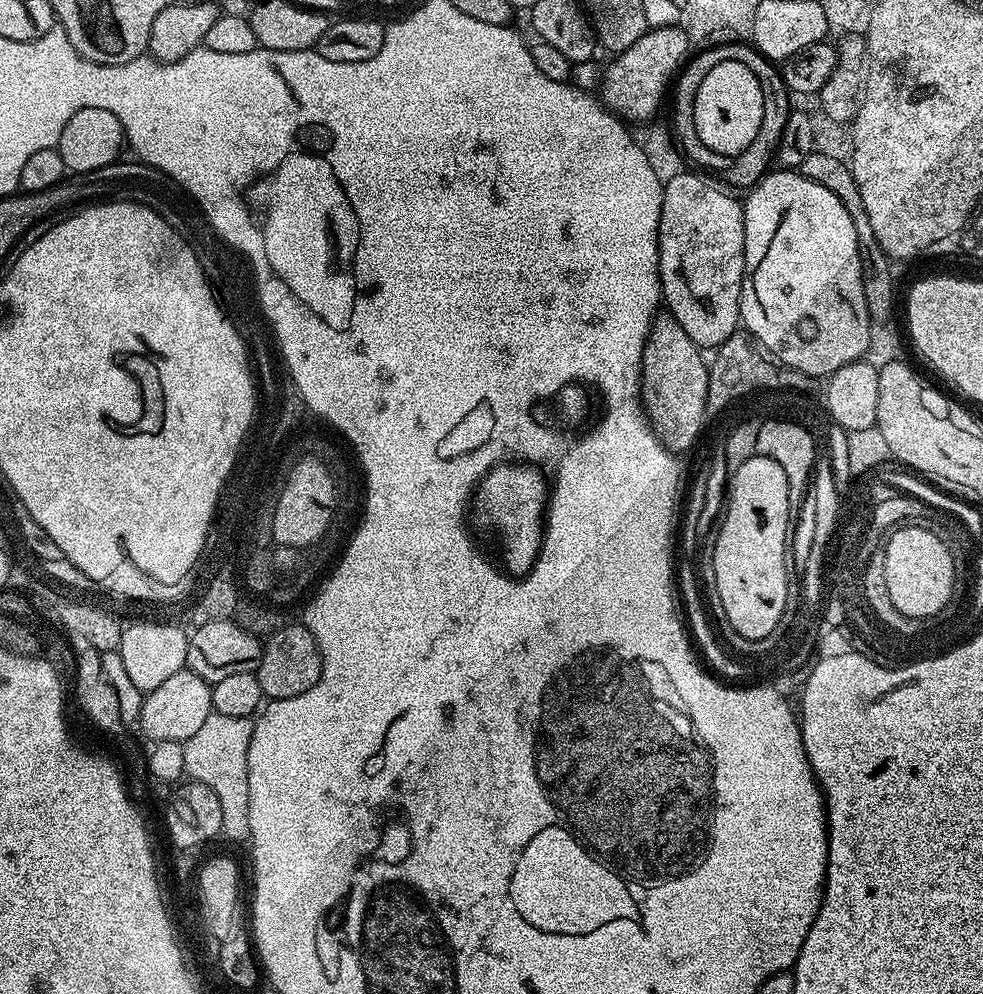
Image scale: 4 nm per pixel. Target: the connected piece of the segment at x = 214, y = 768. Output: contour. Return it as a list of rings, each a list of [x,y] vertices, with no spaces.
[[[212,712],[201,728],[189,740],[183,741],[185,773],[193,781],[204,783],[214,790],[222,806],[221,833],[228,840],[251,841],[250,786],[248,785],[248,751],[253,721],[249,718],[229,718],[227,714]]]

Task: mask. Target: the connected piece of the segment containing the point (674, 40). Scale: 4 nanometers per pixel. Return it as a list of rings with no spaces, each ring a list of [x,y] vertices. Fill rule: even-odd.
[[[680,26],[649,28],[642,34],[642,38],[638,38],[638,42],[634,42],[634,46],[619,53],[613,59],[616,61],[608,69],[606,67],[603,69],[598,87],[603,103],[625,121],[651,121],[655,117],[652,115],[659,110],[660,103],[663,100],[665,103],[666,93],[674,77],[679,73],[689,55],[688,40],[690,41],[689,33]]]

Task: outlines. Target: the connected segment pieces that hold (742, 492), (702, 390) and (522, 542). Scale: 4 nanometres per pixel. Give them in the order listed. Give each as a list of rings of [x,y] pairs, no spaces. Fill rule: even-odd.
[[[750,457],[731,473],[728,508],[715,536],[716,549],[710,559],[730,626],[750,640],[775,637],[790,604],[790,564],[786,559],[790,517],[786,474],[782,474],[782,466],[774,458]]]
[[[664,310],[652,321],[652,333],[648,335],[648,341],[642,354],[642,366],[640,367],[640,391],[642,393],[643,403],[658,429],[665,445],[671,448],[677,454],[683,454],[692,443],[700,436],[700,431],[706,423],[707,410],[707,382],[709,361],[704,361],[705,353],[678,326],[678,322],[672,316],[672,313]]]
[[[505,462],[491,468],[474,492],[474,512],[486,527],[500,531],[500,556],[503,567],[511,575],[525,576],[534,566],[544,540],[546,505],[550,499],[550,484],[539,467],[527,462]]]

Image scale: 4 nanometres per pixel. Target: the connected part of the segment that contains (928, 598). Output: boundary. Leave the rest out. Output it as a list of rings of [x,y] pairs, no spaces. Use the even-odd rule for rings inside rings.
[[[900,526],[888,540],[888,545],[882,548],[884,553],[884,569],[886,570],[886,590],[890,594],[890,602],[894,602],[896,609],[903,616],[924,619],[927,616],[938,614],[954,597],[952,587],[958,584],[954,574],[954,562],[950,558],[950,550],[943,541],[928,527],[910,528],[912,526]]]

